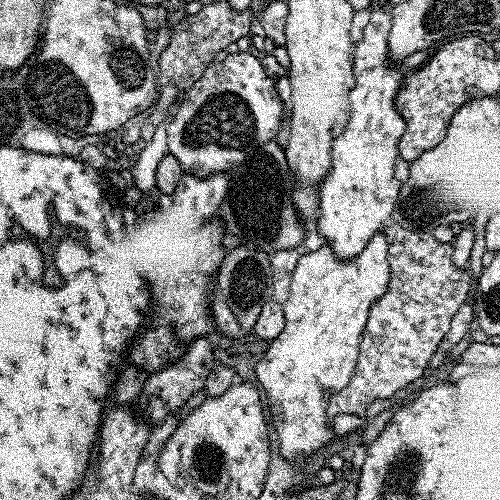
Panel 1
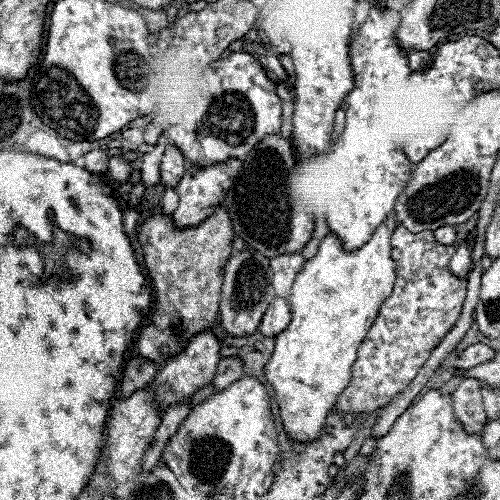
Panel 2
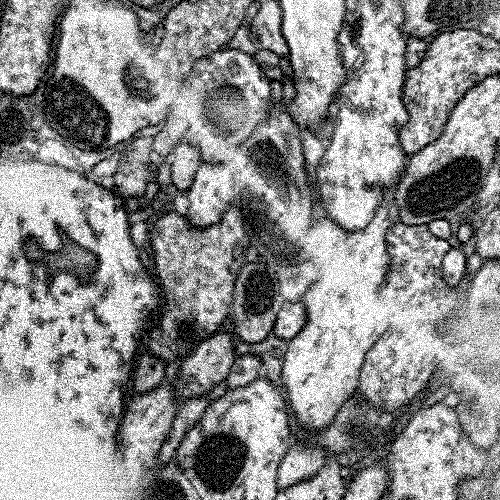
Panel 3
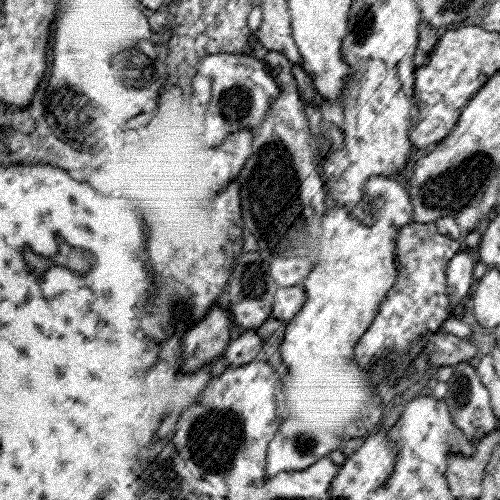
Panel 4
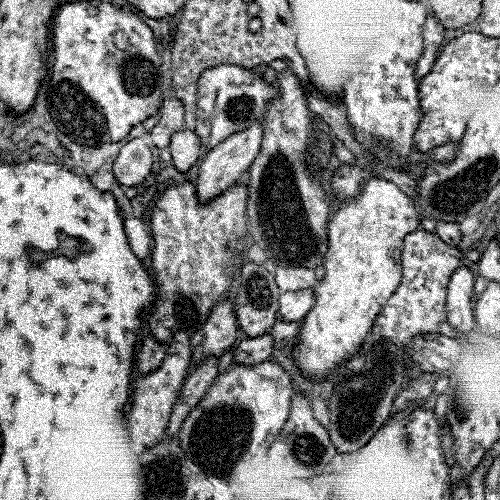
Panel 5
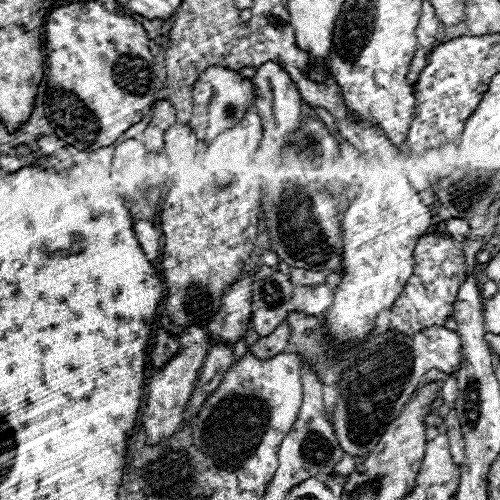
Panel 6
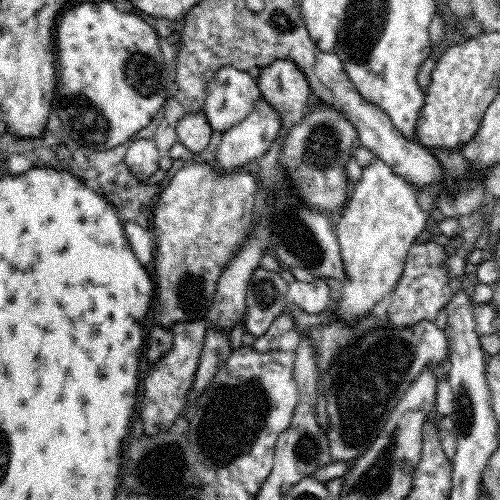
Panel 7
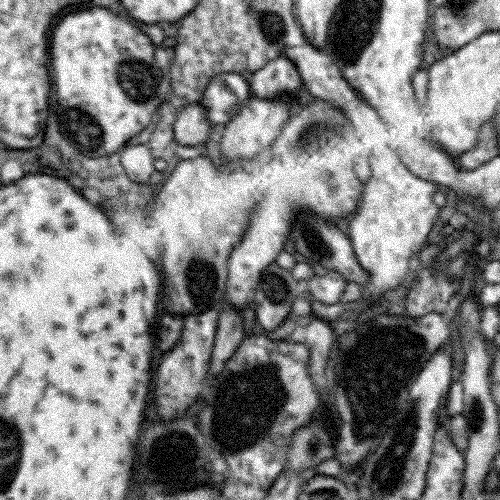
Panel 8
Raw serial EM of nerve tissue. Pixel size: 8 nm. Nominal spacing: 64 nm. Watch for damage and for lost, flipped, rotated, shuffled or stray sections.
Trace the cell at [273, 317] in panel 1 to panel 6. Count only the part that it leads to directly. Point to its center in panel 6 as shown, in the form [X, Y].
[311, 300]

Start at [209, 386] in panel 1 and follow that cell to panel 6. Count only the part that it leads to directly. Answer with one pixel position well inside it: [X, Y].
[268, 347]

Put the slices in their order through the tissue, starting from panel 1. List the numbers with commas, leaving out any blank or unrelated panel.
1, 2, 3, 4, 5, 6, 7, 8

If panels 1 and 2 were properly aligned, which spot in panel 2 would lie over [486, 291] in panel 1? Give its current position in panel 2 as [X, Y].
[486, 291]

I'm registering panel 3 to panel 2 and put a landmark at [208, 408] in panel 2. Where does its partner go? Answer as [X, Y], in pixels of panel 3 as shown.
[215, 414]

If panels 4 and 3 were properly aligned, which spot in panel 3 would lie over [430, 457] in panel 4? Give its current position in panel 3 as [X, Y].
[438, 471]

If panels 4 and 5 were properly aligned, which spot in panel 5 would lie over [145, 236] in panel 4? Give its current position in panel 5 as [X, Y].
[148, 243]

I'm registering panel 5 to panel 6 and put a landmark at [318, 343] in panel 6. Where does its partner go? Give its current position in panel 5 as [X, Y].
[309, 344]

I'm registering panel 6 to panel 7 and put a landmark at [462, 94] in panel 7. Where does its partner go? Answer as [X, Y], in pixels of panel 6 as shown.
[453, 95]

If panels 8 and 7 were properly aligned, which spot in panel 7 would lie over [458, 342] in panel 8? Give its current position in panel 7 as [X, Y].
[450, 346]

